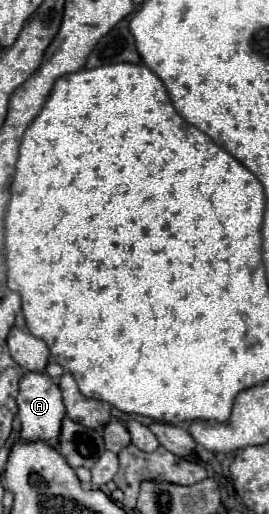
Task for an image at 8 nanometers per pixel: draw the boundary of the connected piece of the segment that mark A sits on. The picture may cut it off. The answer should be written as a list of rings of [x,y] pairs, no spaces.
[[[25,372],[19,380],[17,406],[19,406],[19,418],[21,418],[21,438],[23,440],[43,440],[55,446],[59,438],[61,420],[65,418],[65,408],[63,408],[59,386],[53,384],[53,380],[47,374]]]

